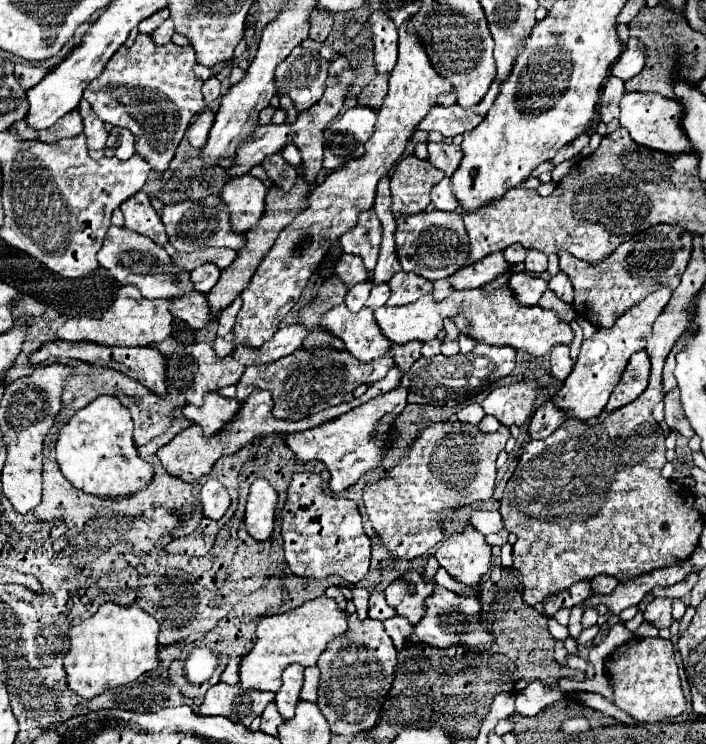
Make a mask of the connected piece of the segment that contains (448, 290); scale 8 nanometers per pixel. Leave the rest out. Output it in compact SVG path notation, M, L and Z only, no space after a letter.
M440 279L433 282L433 297L436 301L441 301L454 291L449 285L449 279Z

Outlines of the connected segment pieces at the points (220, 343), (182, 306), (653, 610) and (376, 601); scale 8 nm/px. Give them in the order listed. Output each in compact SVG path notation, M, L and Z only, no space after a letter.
M227 333L225 337L217 337L215 345L213 345L217 357L227 357L233 351L233 347L235 347L233 345L233 333Z
M197 291L171 299L171 313L173 313L173 317L189 323L193 329L203 329L211 323L209 303L207 303L205 295L197 293Z
M655 597L647 609L643 611L645 621L649 621L651 625L655 625L657 629L661 627L669 627L671 625L671 599L663 599L663 597Z
M373 591L371 593L371 599L369 599L369 617L371 619L379 619L379 621L395 617L395 609L391 609L391 605L387 605L383 591Z

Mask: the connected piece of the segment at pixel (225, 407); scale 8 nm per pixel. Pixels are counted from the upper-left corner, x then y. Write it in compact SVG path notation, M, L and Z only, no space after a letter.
M207 393L201 407L187 405L183 409L183 415L189 421L201 425L203 433L207 437L211 437L215 431L223 429L223 425L227 425L227 421L233 421L235 411L239 411L237 399L227 399L227 397L221 397L217 393Z

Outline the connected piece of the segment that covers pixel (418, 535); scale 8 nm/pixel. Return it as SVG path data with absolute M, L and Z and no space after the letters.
M431 423L423 427L407 451L407 455L395 465L387 477L367 483L363 487L363 501L367 515L373 523L373 529L383 539L385 547L395 553L399 559L417 559L423 553L427 553L437 543L445 541L443 527L445 519L453 519L449 511L461 509L473 501L489 501L495 491L495 459L505 449L507 439L511 437L511 431L507 427L499 427L495 433L485 435L475 425L469 423Z

